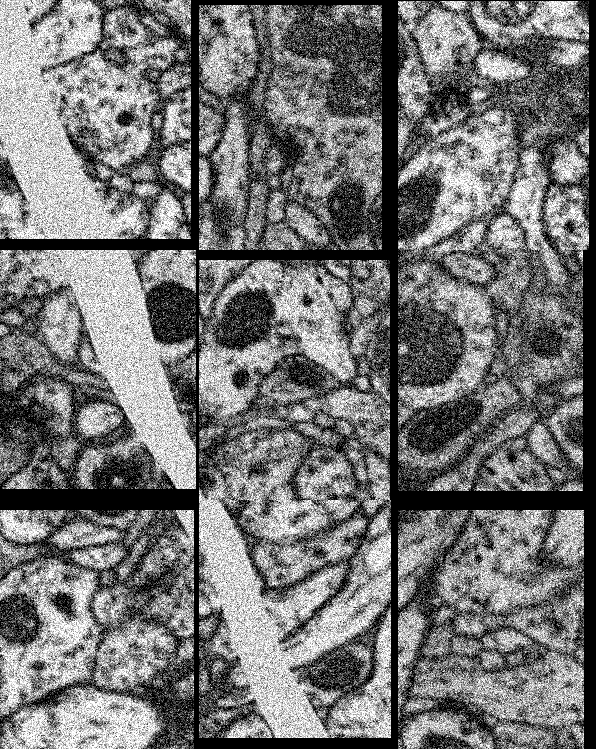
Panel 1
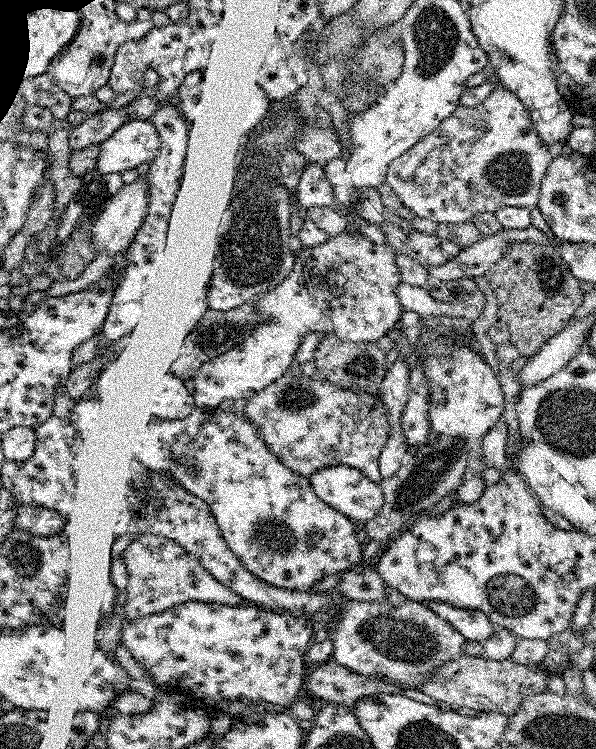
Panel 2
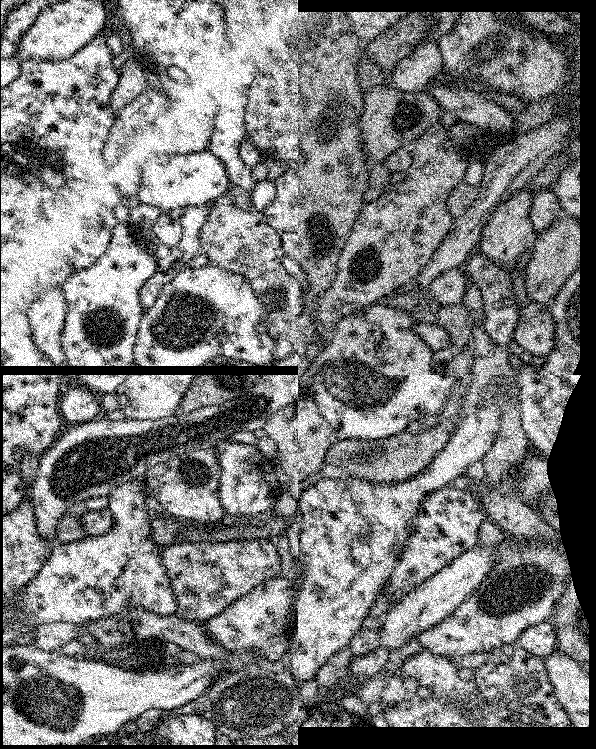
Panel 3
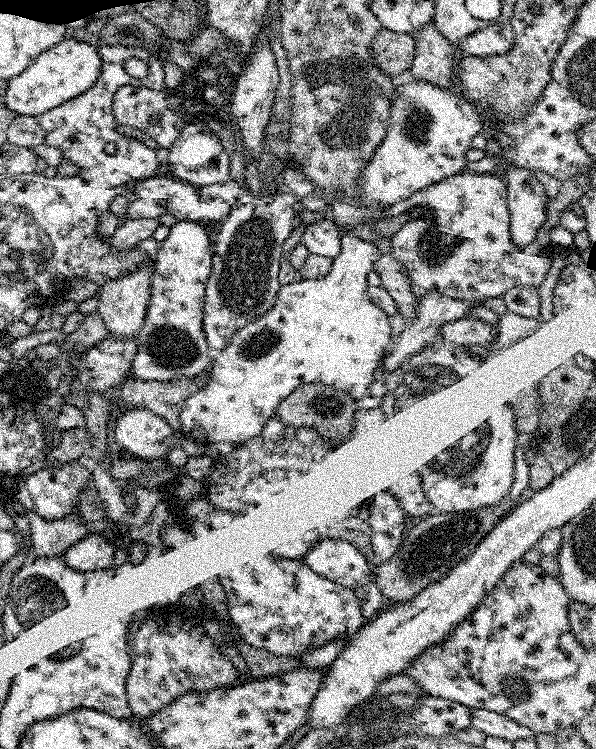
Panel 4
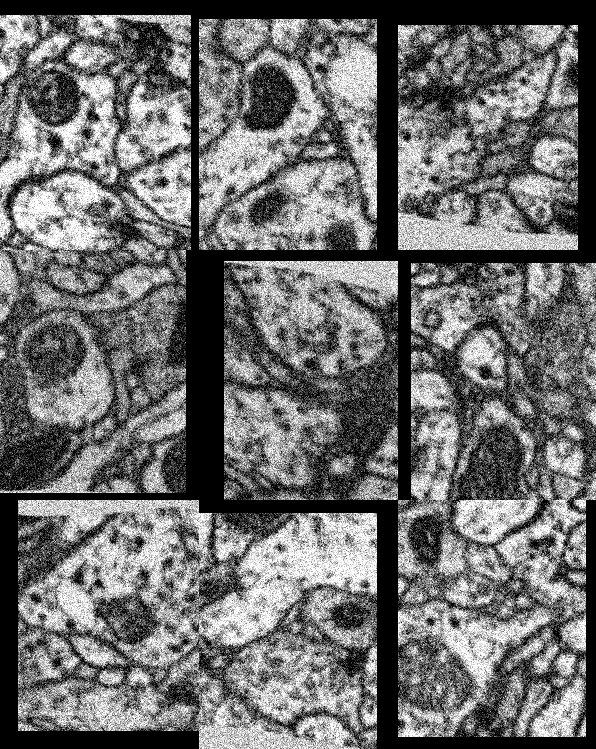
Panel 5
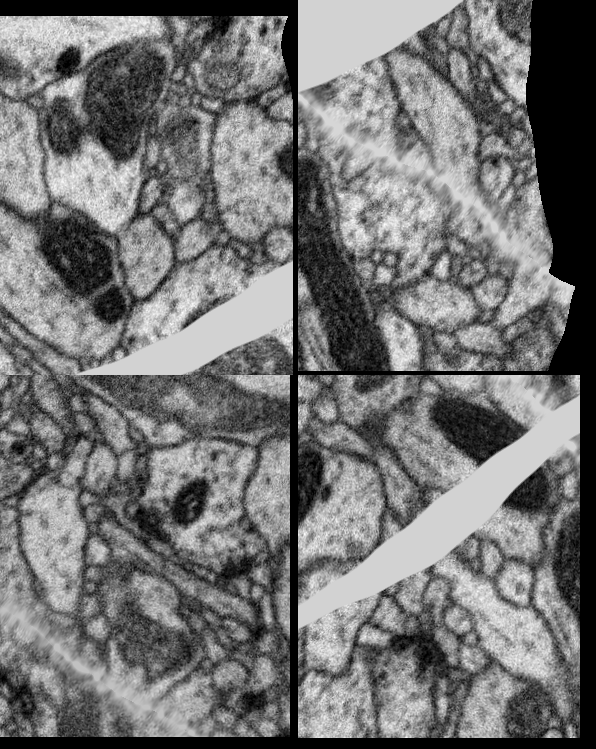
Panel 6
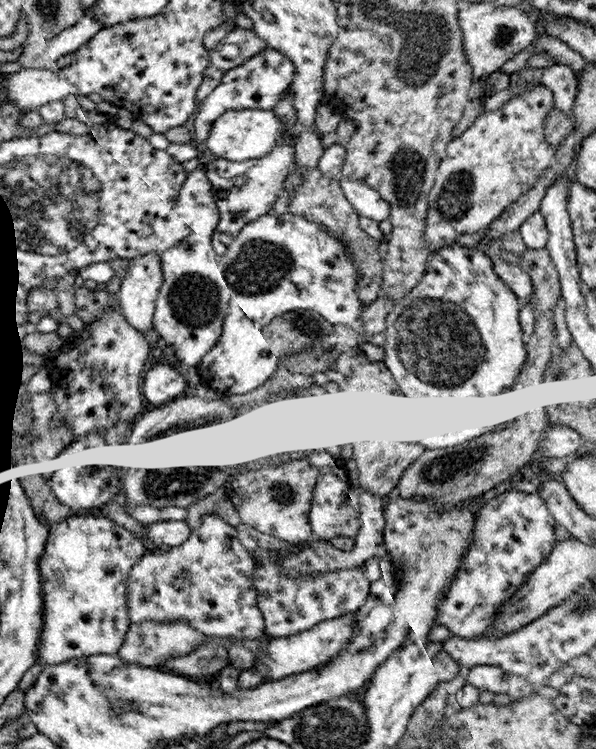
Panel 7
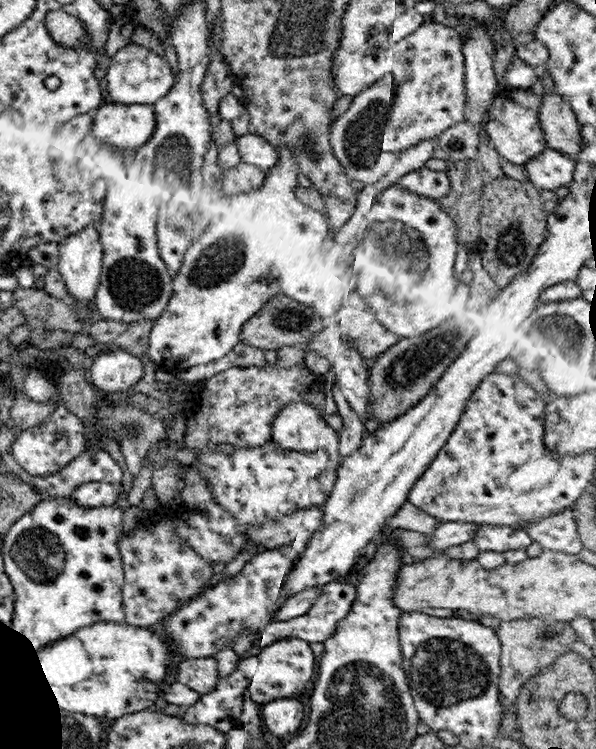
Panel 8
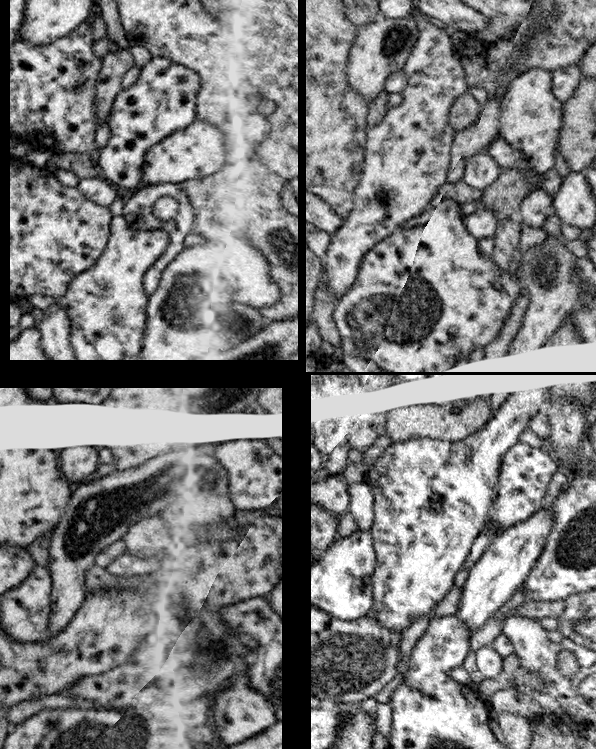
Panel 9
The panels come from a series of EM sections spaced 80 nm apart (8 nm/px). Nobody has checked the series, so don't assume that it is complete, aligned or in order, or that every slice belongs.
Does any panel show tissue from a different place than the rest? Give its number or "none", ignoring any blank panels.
6

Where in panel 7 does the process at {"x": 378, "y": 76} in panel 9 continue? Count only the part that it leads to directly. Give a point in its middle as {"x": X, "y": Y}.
{"x": 492, "y": 37}

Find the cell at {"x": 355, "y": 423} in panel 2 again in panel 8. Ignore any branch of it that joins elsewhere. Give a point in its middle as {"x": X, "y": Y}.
{"x": 237, "y": 408}

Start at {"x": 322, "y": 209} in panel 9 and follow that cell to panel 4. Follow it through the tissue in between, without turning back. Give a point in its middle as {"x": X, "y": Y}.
{"x": 323, "y": 239}

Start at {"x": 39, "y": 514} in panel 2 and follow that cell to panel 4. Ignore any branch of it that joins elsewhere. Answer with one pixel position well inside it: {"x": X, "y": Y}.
{"x": 92, "y": 553}

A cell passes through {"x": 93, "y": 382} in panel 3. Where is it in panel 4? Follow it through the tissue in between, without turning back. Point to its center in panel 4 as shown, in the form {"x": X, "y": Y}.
{"x": 172, "y": 346}

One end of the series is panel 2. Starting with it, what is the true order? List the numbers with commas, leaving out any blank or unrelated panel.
2, 5, 4, 8, 1, 7, 3, 9

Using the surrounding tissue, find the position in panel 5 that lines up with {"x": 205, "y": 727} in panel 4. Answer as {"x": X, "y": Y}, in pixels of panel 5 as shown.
{"x": 228, "y": 426}

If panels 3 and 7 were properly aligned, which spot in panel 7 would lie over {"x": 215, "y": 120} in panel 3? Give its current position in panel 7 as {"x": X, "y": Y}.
{"x": 291, "y": 79}

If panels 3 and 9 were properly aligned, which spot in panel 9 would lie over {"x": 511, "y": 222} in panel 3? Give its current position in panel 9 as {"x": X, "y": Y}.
{"x": 536, "y": 100}

